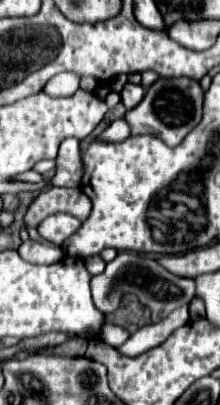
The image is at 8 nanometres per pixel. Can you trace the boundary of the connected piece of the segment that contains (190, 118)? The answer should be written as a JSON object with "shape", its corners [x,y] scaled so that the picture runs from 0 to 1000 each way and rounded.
{"shape":[[[714,193],[677,217],[659,242],[595,277],[568,281],[605,331],[695,331],[732,341],[759,360],[805,360],[905,301],[923,286],[923,222],[895,198],[823,193]]]}

